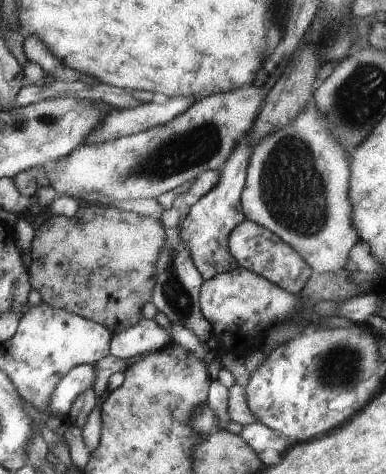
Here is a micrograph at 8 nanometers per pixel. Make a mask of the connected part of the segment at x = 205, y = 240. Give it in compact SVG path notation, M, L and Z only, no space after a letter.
M244 137L235 146L234 153L227 158L223 170L219 172L217 186L202 198L190 201L184 213L181 226L183 244L191 252L191 259L195 267L201 272L204 280L214 278L217 274L238 267L235 258L230 252L230 235L246 221L242 210L242 191L246 189L246 174L253 151L253 144Z

